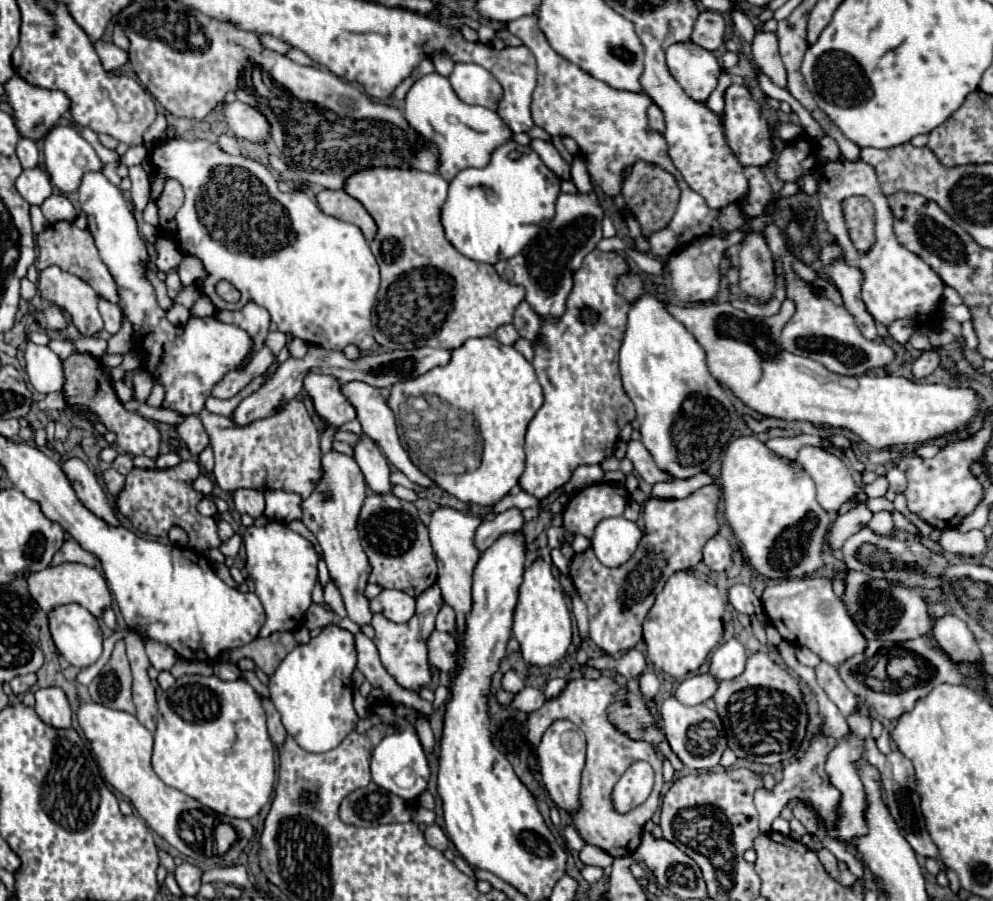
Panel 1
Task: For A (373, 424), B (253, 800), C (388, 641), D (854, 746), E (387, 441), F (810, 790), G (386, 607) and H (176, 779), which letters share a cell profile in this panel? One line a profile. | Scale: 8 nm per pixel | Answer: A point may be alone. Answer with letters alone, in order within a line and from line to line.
A E
B H
C
D
F
G

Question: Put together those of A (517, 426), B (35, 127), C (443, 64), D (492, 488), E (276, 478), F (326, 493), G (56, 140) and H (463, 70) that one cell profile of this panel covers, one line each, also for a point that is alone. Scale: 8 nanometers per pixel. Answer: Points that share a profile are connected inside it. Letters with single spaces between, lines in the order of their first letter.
A D
B
C
E
F
G
H

